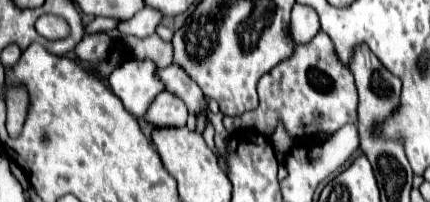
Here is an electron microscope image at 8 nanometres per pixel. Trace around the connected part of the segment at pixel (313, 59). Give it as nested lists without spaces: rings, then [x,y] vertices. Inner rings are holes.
[[[320,31],[310,43],[300,45],[288,61],[282,61],[270,73],[266,73],[258,83],[258,95],[260,105],[254,111],[240,117],[224,119],[224,127],[228,129],[228,133],[254,129],[260,131],[264,137],[272,137],[282,119],[288,135],[300,139],[306,135],[306,123],[312,123],[316,131],[330,133],[348,123],[356,123],[358,95],[354,77],[350,69],[338,61],[332,39],[324,31]],[[326,123],[330,123],[330,127]]]

